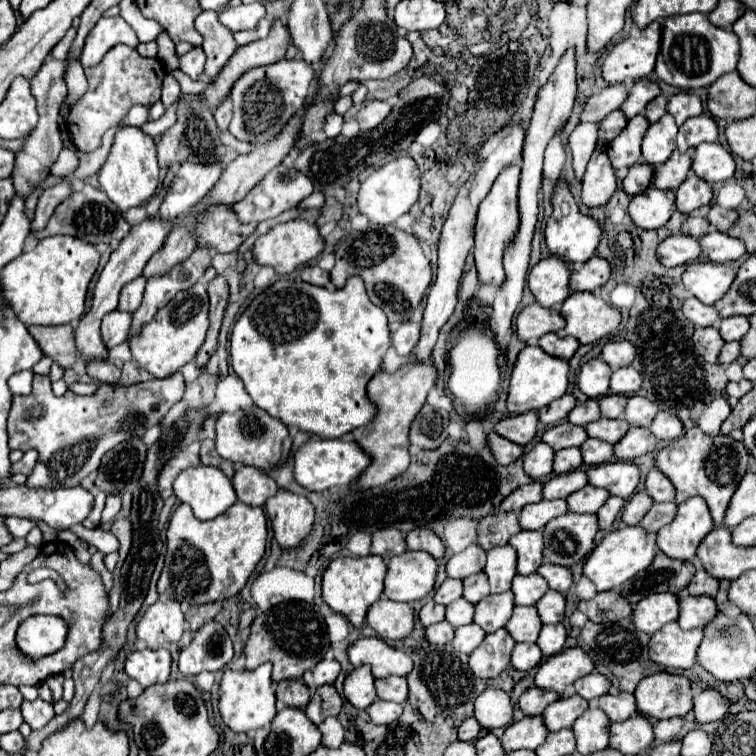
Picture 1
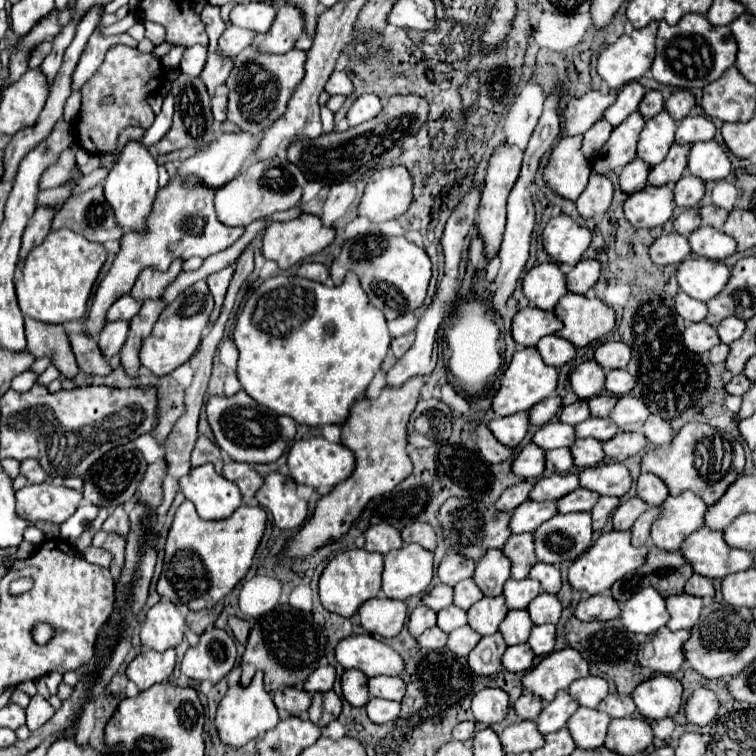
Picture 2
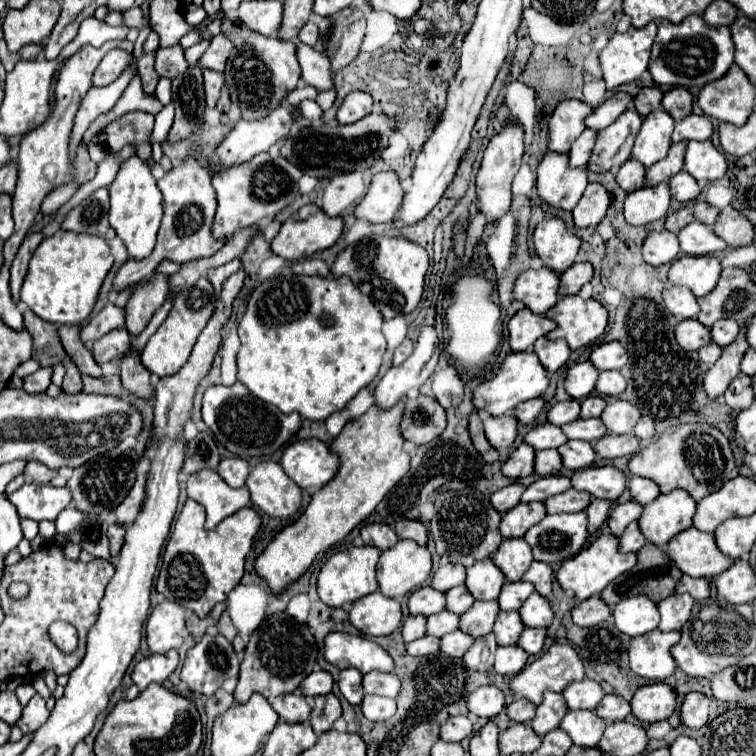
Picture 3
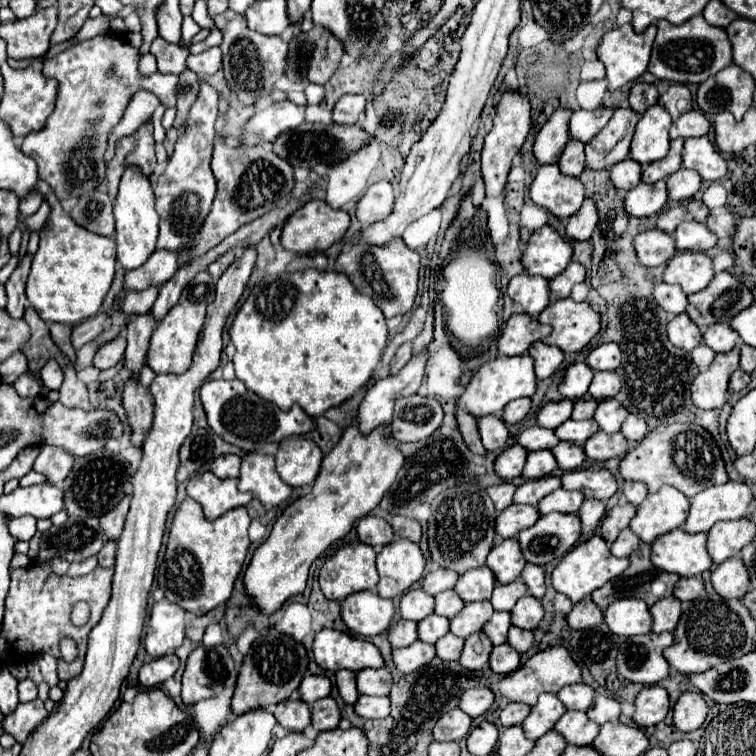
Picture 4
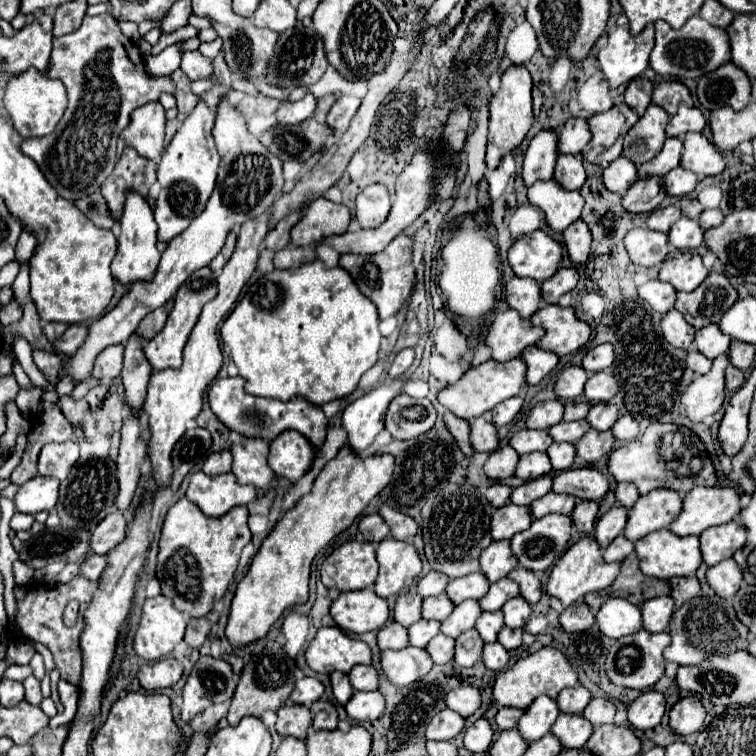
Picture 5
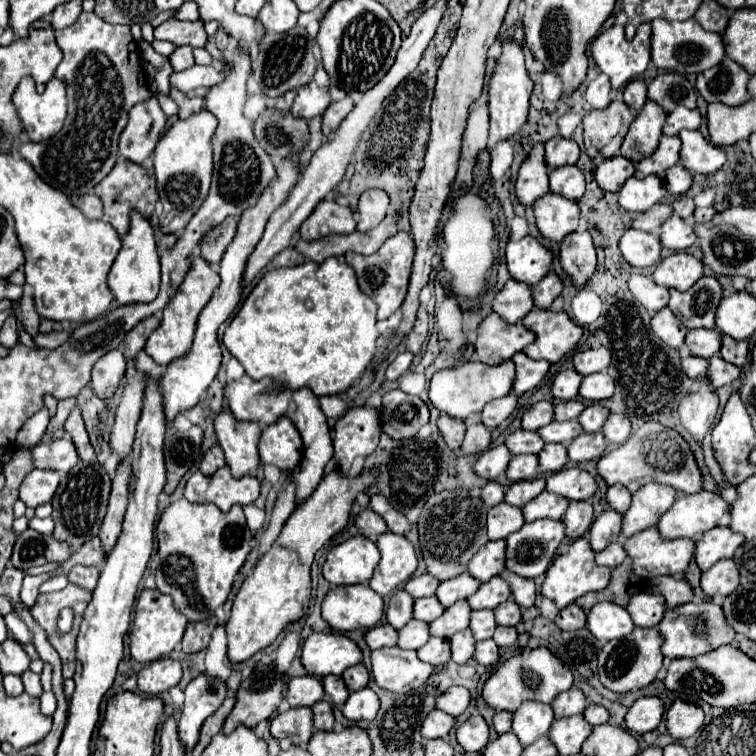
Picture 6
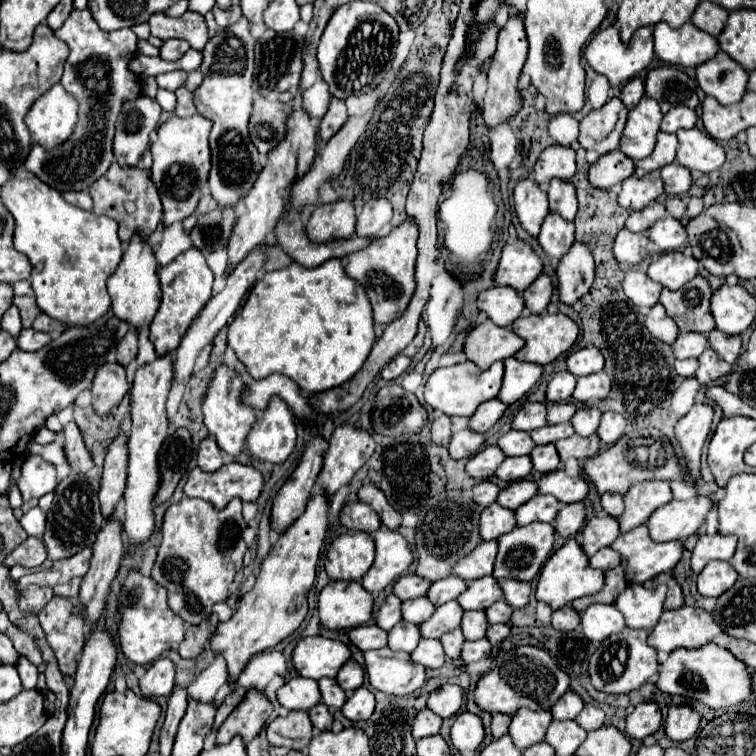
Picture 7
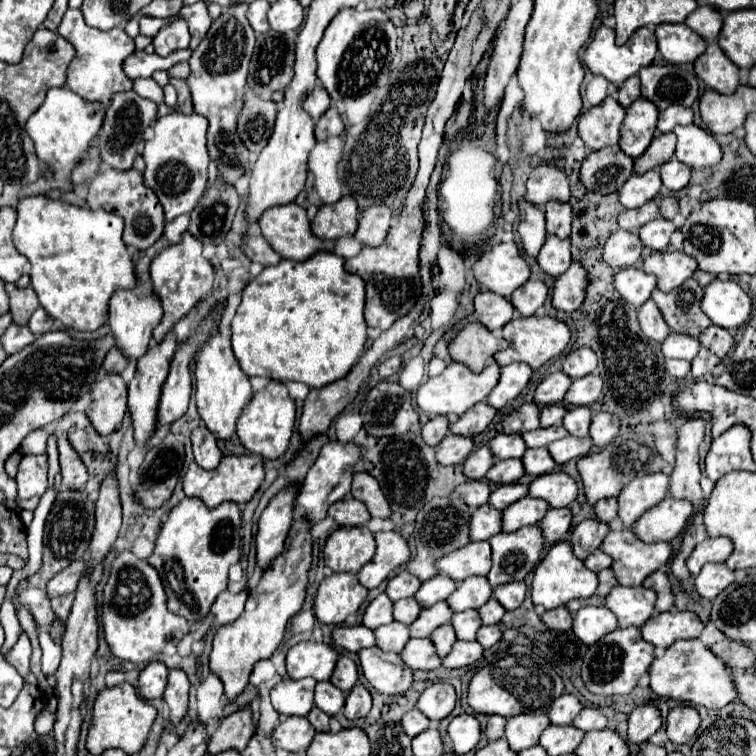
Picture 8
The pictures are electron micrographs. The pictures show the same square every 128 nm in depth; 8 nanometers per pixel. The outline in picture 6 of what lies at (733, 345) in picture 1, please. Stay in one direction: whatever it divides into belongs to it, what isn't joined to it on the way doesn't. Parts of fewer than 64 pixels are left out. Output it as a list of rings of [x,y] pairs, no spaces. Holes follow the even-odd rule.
[[[688,354],[682,356],[682,370],[684,370],[684,374],[690,376],[690,378],[702,376],[702,374],[706,372],[706,368],[708,368],[706,364],[708,364],[708,360],[700,360],[700,358],[688,356]]]

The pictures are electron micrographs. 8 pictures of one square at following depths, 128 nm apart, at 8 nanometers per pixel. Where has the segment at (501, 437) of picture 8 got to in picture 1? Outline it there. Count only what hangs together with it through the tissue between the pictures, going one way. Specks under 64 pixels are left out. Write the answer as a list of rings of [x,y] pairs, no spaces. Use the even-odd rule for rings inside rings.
[[[564,420],[564,422],[552,426],[550,430],[546,430],[542,436],[542,442],[546,442],[552,450],[562,450],[562,448],[570,448],[570,446],[580,446],[586,438],[588,438],[588,434],[584,432],[582,426],[576,426],[576,424],[570,424],[568,420]]]

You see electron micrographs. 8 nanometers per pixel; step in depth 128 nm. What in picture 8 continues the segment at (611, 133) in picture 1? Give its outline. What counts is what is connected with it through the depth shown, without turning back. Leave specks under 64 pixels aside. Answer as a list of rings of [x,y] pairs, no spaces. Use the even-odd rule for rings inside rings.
[[[546,204],[546,234],[568,238],[570,236],[570,220],[572,220],[572,208],[570,204]]]

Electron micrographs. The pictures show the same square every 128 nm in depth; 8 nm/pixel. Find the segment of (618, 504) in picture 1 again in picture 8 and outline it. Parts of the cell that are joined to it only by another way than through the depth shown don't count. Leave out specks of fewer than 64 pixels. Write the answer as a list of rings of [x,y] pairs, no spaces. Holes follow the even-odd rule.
[[[560,508],[560,510],[548,510],[546,516],[540,520],[540,528],[542,528],[542,536],[544,536],[544,542],[548,544],[556,544],[560,540],[566,538],[568,530],[570,530],[570,510],[568,508]]]

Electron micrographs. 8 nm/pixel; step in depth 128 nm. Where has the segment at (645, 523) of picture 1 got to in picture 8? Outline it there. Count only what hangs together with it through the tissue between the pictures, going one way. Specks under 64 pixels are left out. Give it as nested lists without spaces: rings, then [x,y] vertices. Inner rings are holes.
[[[596,550],[596,552],[592,552],[592,554],[584,560],[584,564],[586,564],[586,568],[590,568],[592,572],[600,572],[600,570],[604,570],[604,568],[610,568],[612,558],[610,558],[608,554]]]

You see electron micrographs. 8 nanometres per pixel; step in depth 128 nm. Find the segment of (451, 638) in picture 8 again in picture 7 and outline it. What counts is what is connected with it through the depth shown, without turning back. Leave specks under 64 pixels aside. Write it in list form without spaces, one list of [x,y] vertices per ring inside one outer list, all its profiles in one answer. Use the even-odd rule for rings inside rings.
[[[456,628],[456,630],[452,630],[452,632],[446,632],[446,634],[440,638],[440,642],[442,642],[442,646],[444,646],[444,654],[446,654],[448,658],[456,660],[456,658],[460,656],[460,648],[462,648],[462,644],[464,644],[464,636],[462,636],[460,628]]]

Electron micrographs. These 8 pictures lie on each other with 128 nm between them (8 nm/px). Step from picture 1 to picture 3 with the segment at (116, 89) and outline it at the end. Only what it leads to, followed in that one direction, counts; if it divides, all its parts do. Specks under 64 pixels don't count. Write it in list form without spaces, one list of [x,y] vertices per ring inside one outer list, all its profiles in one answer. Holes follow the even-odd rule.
[[[110,50],[94,72],[92,80],[94,86],[108,86],[110,82],[114,82],[122,74],[122,70],[130,64],[130,58],[132,58],[130,54],[124,54],[120,50]],[[132,112],[128,116],[122,116],[120,120],[112,122],[106,128],[108,134],[108,146],[112,154],[118,154],[124,146],[134,146],[138,152],[138,158],[144,162],[152,156],[150,146],[150,134],[152,134],[155,117],[146,112]]]

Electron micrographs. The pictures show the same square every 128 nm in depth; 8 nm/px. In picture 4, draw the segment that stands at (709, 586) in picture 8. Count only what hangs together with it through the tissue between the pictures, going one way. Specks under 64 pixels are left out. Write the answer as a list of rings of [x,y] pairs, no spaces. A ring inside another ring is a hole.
[[[738,556],[718,564],[712,568],[712,586],[722,598],[740,598],[748,592],[748,574],[744,572],[744,564]]]

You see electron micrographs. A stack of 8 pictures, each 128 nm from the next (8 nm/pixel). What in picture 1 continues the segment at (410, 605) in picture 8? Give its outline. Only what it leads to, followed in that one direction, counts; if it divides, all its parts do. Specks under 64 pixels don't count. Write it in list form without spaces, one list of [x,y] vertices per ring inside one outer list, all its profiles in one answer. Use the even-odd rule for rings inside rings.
[[[484,572],[464,578],[462,584],[464,584],[464,592],[462,592],[462,596],[464,596],[468,602],[472,602],[472,604],[478,604],[482,598],[486,598],[486,596],[490,594],[488,578],[484,576]]]

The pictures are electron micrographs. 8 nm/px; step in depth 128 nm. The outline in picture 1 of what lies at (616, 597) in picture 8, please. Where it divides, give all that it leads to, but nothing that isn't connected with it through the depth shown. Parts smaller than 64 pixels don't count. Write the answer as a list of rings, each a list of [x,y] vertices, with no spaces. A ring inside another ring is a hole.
[[[682,596],[678,606],[680,614],[676,622],[682,630],[704,628],[704,624],[716,614],[716,602],[710,596]]]

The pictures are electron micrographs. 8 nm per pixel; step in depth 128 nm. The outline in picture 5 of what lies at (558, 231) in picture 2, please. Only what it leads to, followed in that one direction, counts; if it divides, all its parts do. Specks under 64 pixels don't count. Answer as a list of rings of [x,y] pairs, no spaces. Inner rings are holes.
[[[536,230],[518,238],[508,250],[508,264],[520,278],[532,278],[538,284],[548,280],[562,260],[562,246],[546,232]]]

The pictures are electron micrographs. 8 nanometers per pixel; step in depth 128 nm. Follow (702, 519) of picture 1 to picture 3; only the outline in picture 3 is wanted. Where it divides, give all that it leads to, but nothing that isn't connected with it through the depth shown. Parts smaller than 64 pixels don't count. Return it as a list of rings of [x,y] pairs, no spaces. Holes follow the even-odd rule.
[[[672,490],[668,494],[660,494],[656,500],[644,506],[638,526],[648,542],[664,546],[672,536],[692,526],[694,512],[696,502],[692,496],[688,496],[684,490]]]

